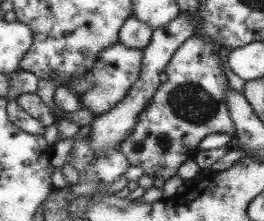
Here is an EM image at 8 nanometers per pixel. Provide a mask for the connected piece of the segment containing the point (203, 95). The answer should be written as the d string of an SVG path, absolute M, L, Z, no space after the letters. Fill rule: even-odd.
M189 37L169 58L164 67L167 79L161 82L150 102L139 114L134 130L118 146L130 167L140 167L143 175L167 179L177 175L179 164L193 158L197 144L209 133L235 135L224 97L227 78L219 63L220 46L211 40Z

